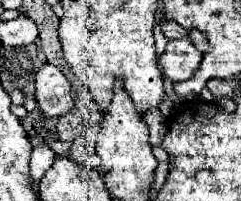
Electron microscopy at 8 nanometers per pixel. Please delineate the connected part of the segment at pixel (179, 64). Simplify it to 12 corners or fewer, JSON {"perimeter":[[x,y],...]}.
{"perimeter":[[189,38],[169,40],[161,70],[183,82],[199,68],[203,54]]}

